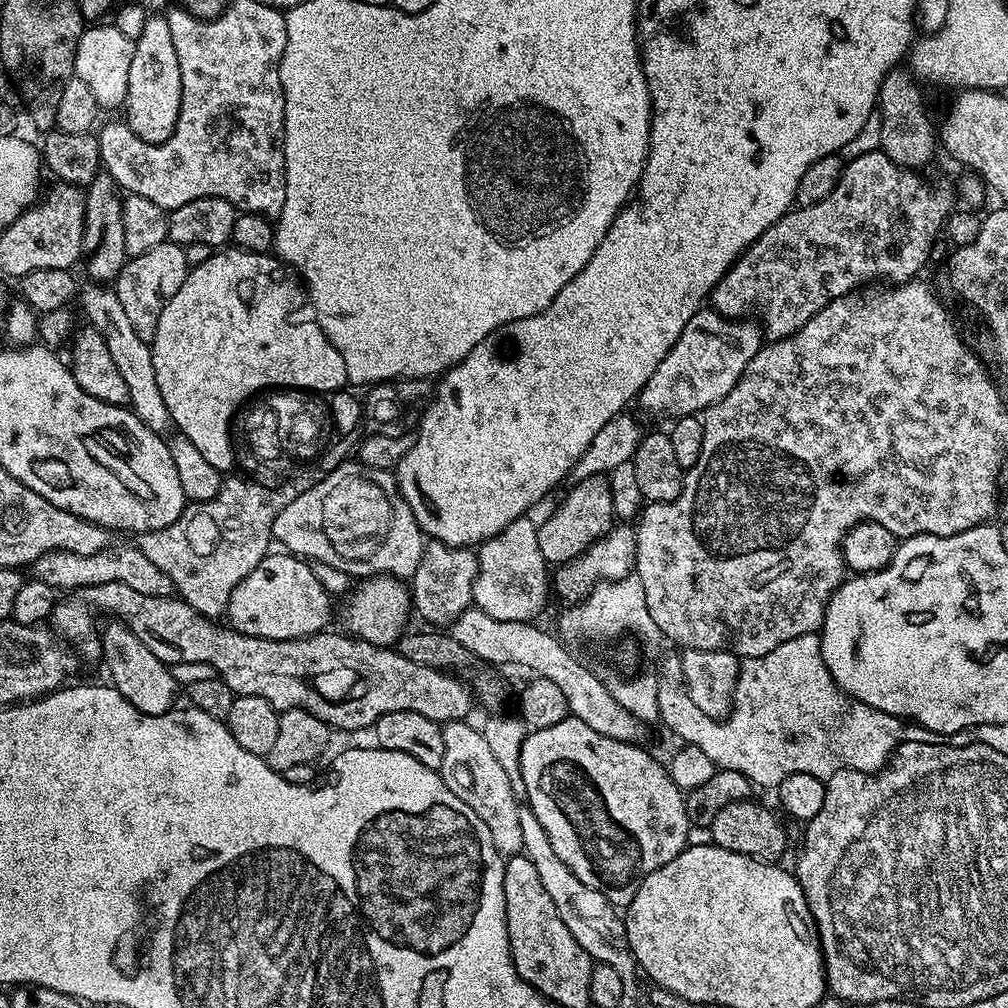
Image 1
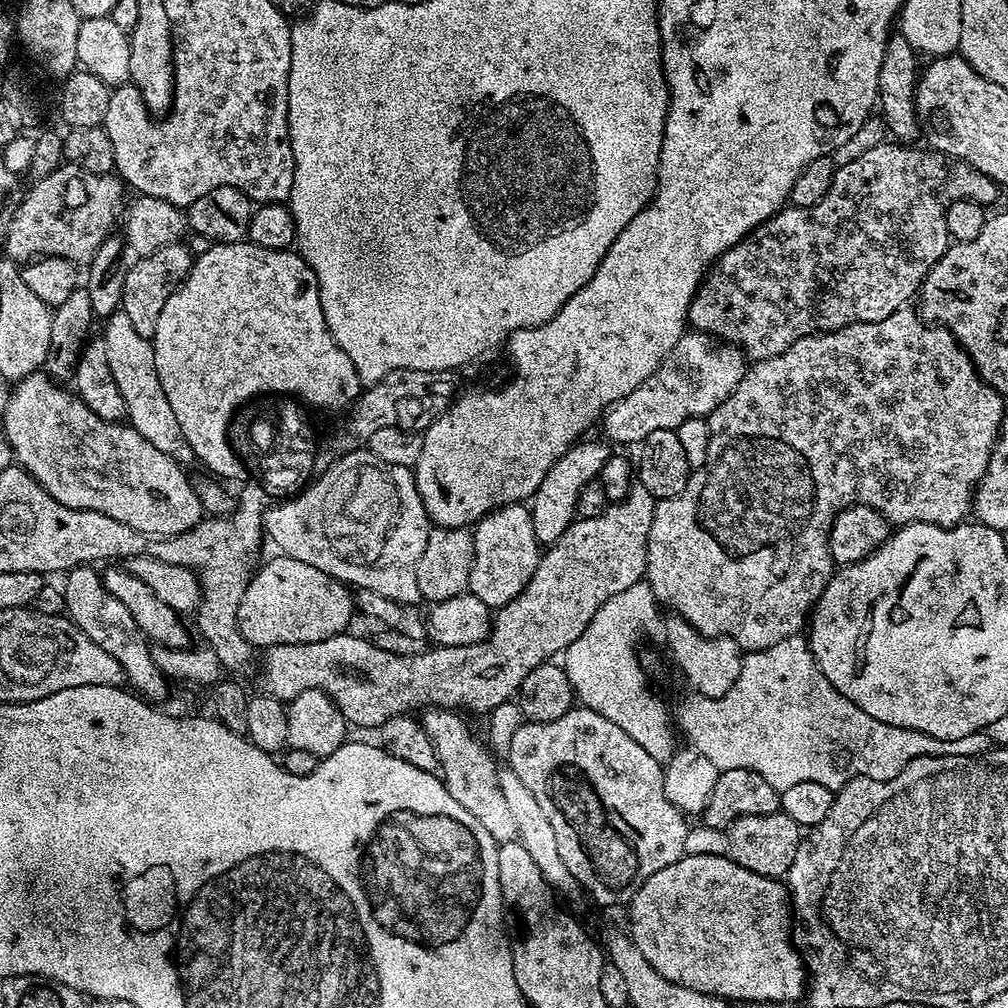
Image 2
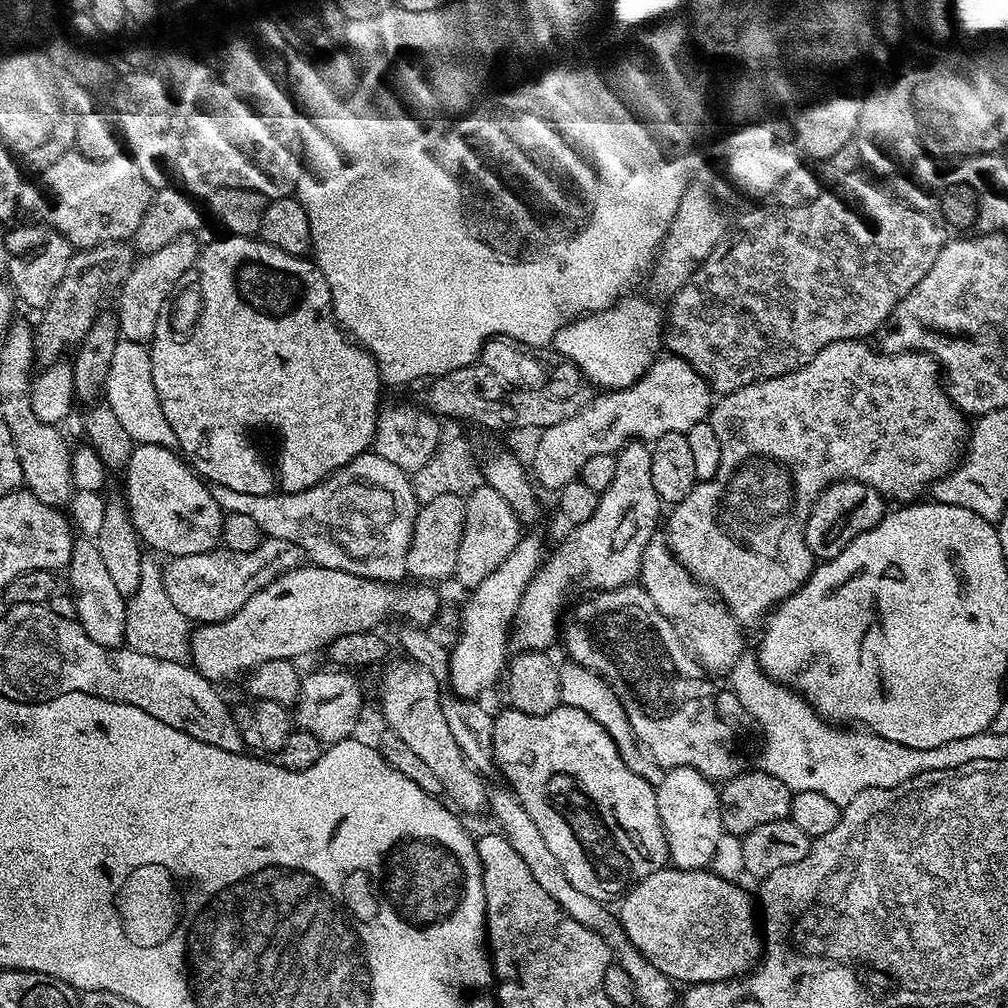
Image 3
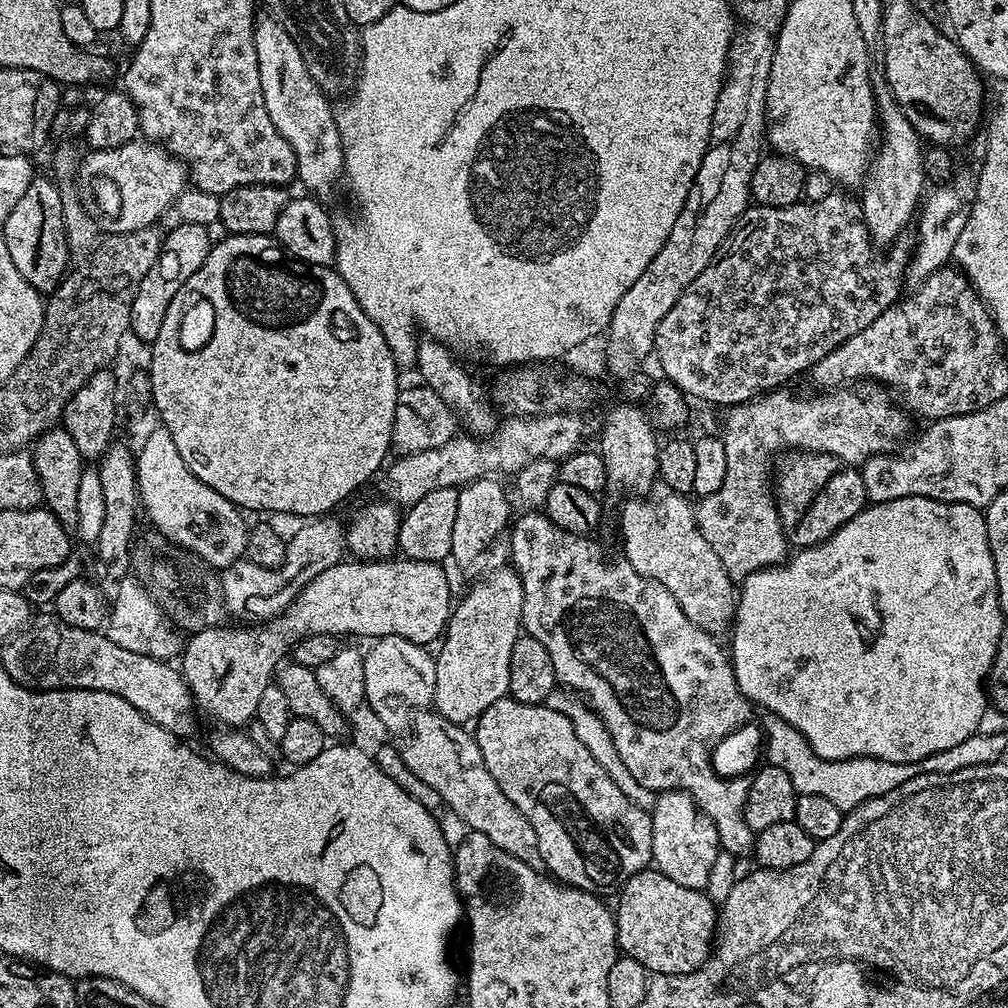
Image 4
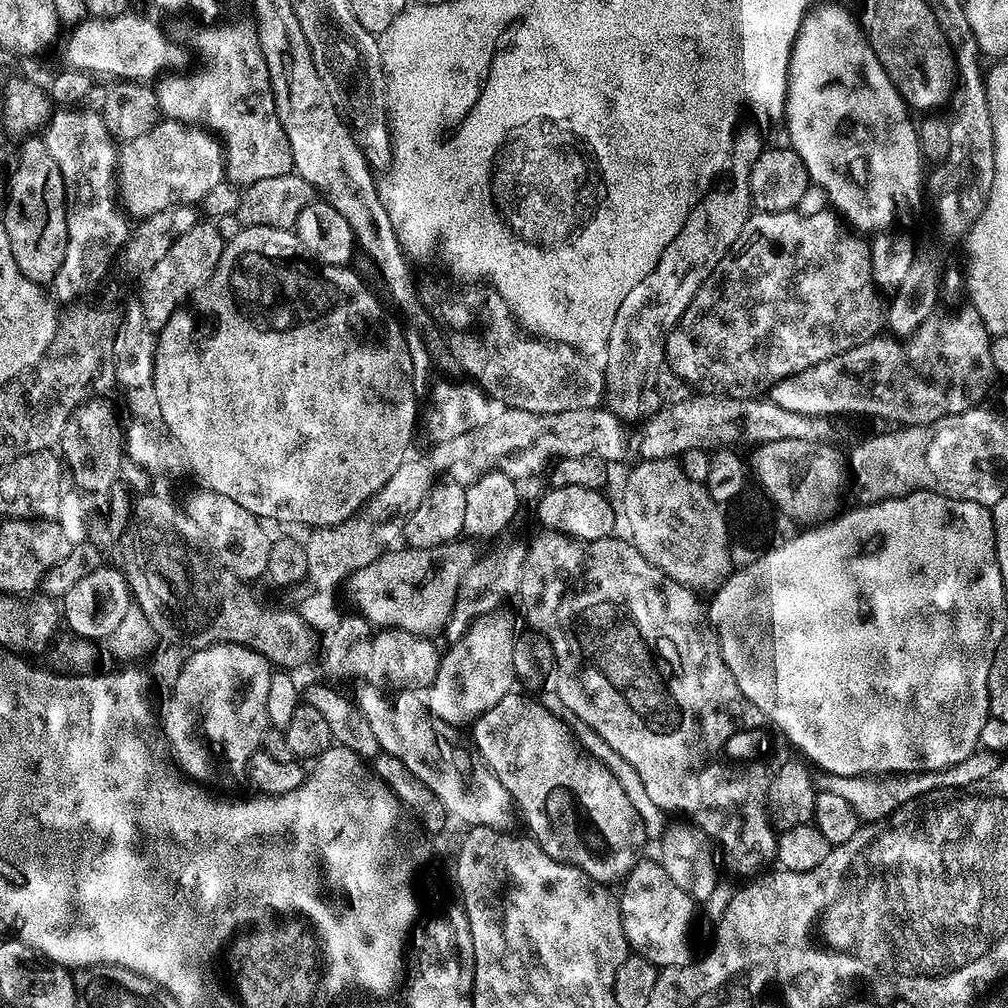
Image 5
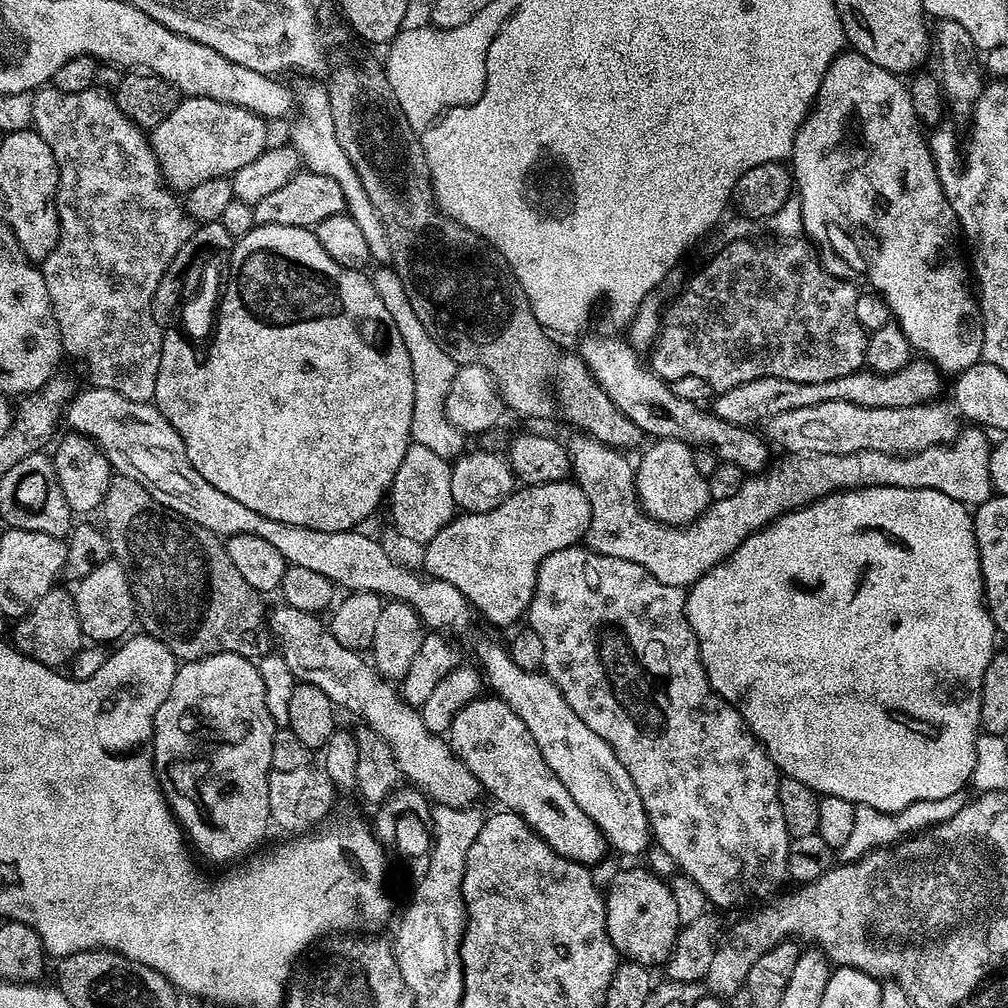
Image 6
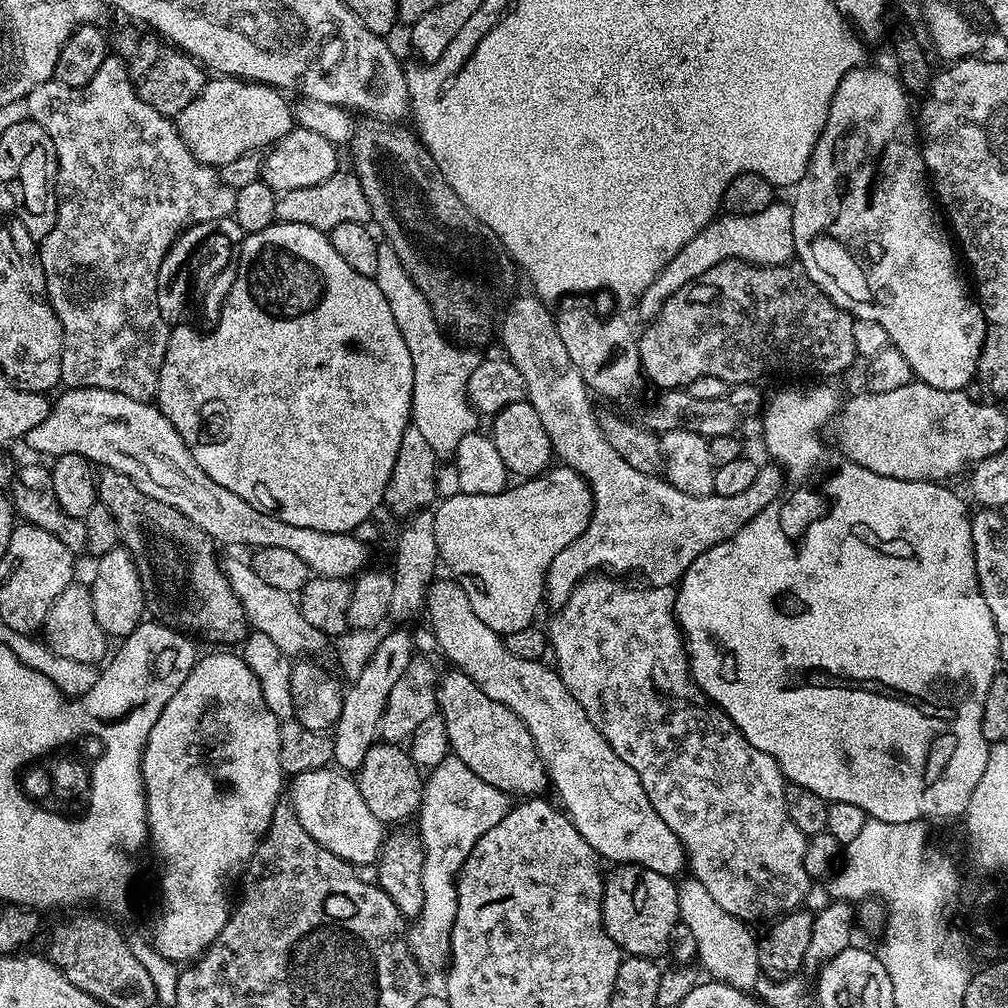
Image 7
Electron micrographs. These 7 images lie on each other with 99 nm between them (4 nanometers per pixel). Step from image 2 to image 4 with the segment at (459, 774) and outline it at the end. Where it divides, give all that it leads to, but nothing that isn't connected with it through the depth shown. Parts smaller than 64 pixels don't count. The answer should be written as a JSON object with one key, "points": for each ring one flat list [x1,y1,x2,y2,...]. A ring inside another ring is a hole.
{"points":[[382,636,373,644,376,645,364,652,365,701,377,715,379,726,388,732,407,733,413,713,417,709,427,709,436,699,436,662,433,653,425,645,397,636]]}

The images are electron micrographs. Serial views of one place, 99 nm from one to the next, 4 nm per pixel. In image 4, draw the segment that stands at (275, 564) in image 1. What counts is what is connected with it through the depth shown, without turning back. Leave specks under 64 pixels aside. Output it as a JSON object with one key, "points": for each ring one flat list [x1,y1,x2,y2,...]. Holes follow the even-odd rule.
{"points":[[396,559,351,562,352,564,341,562,332,565,302,587,284,611,255,626,221,626,191,633,182,648,182,675,192,691,195,707,201,713,204,711,206,715,213,716,220,723,217,725,247,725,258,710,260,692,268,688,278,665,291,653,294,644,312,632,330,634,337,638,348,635,372,636,371,638,397,636,415,644,435,645,443,637,454,607,448,576,440,569,443,567,439,563,430,560]]}

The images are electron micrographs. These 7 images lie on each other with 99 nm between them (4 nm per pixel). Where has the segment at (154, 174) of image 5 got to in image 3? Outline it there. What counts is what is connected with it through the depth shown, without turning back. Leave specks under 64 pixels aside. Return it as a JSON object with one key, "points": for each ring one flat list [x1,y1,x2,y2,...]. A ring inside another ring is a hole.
{"points":[[73,150,54,166,50,166,42,175,42,180,48,183,48,200,52,203,48,208,47,223,61,232,76,250,131,241,132,235,138,230,138,222,142,222,154,195,154,189,142,176,142,170,138,170,136,163,127,154,115,156,106,162,94,162]]}

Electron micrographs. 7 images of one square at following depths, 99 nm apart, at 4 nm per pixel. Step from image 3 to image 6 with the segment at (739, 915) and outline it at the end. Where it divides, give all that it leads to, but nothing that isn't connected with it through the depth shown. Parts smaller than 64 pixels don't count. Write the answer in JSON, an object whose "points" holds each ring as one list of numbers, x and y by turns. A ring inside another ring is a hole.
{"points":[[624,868,609,882,608,888,606,884,604,909,608,937,617,953,635,964,663,965,682,927,672,889,657,876,644,868]]}

